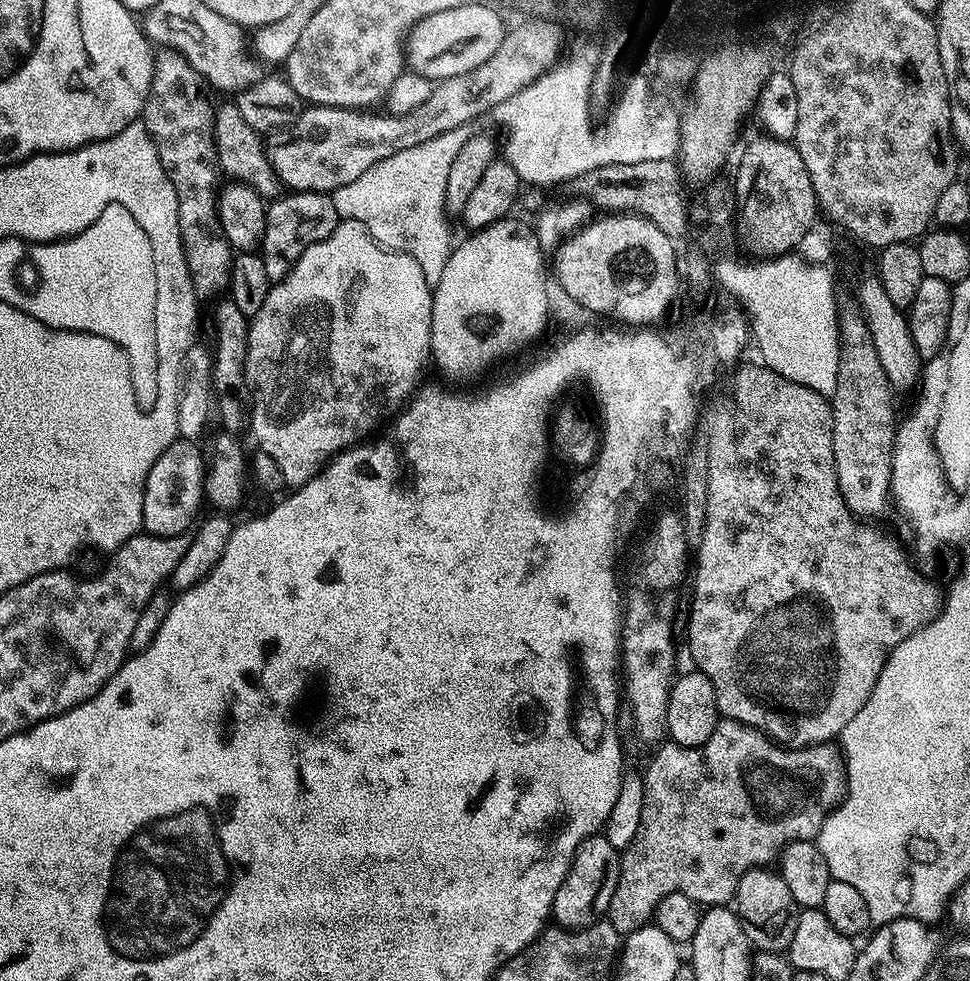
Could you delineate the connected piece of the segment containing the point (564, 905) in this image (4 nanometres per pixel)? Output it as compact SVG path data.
M604 834L591 836L580 843L558 894L554 894L551 919L559 927L569 930L589 928L607 917L610 898L614 898L620 881L621 855L622 852L615 849Z

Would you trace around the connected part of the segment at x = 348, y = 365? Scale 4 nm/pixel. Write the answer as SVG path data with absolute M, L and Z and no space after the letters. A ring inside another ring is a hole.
M341 220L330 234L330 238L314 242L314 246L307 248L302 258L298 258L290 274L269 287L266 302L262 302L262 310L258 310L258 314L251 317L248 326L244 379L250 393L250 432L252 428L252 436L257 444L255 447L274 458L289 489L295 490L310 482L337 452L343 452L353 444L359 444L365 438L371 437L412 399L421 383L420 371L430 364L432 354L432 289L433 285L426 282L426 274L422 274L422 266L418 266L418 262L410 254L391 252L389 248L383 248L368 233L366 226L362 226L362 222L353 220Z

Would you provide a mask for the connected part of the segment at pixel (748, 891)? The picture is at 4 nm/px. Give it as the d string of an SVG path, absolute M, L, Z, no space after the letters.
M761 866L741 874L734 897L734 911L753 949L783 953L790 946L790 938L794 938L802 909L794 902L794 894L790 894L779 871Z

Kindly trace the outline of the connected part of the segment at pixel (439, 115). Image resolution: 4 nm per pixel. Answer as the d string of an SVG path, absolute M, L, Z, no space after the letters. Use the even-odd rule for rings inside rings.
M533 19L520 23L517 28L505 31L501 46L486 62L469 73L439 81L430 98L406 114L380 116L378 112L359 109L307 107L289 128L276 129L265 141L265 154L277 179L291 191L330 194L338 186L354 182L382 158L430 142L430 138L465 127L483 112L494 110L548 71L558 58L557 25Z

